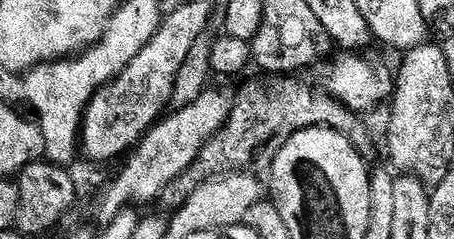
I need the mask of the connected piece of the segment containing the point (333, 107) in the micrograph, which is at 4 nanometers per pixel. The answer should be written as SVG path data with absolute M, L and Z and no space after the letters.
M270 77L267 83L246 83L239 89L238 95L233 96L234 107L230 111L230 116L226 124L202 146L202 152L198 154L198 159L190 168L185 171L179 179L172 181L168 189L160 196L160 203L169 209L183 207L188 201L188 197L198 188L198 184L206 179L212 179L216 175L225 175L231 169L250 169L253 163L263 163L269 165L273 163L276 153L291 139L298 131L303 131L306 127L331 127L338 131L362 154L362 158L370 161L374 155L374 139L370 136L368 128L362 124L363 116L359 112L348 109L339 99L334 99L330 92L325 89L317 91L314 87L309 87L306 83L301 83L298 77Z

